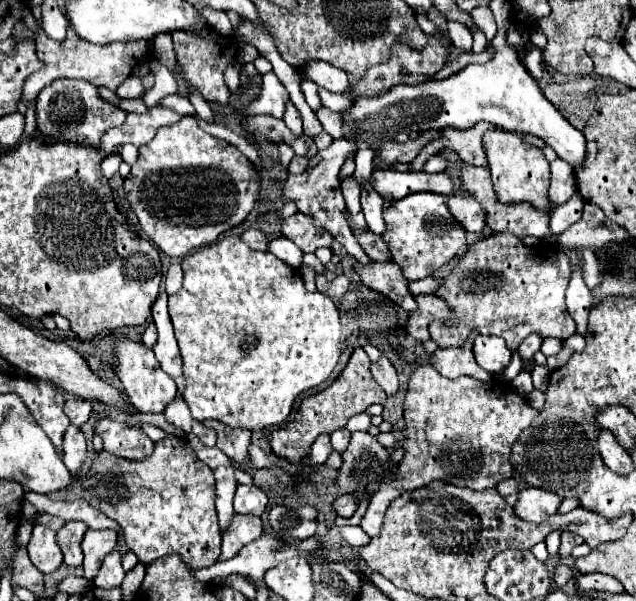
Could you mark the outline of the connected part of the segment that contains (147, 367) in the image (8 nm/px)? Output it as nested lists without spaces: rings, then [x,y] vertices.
[[[119,337],[117,343],[113,345],[113,353],[111,355],[113,355],[115,365],[117,365],[115,367],[117,377],[121,379],[123,389],[125,389],[129,401],[133,401],[135,409],[143,411],[143,413],[163,413],[165,405],[177,395],[177,385],[175,385],[173,377],[169,377],[161,369],[153,349],[149,349],[141,341],[131,341],[127,337]]]

